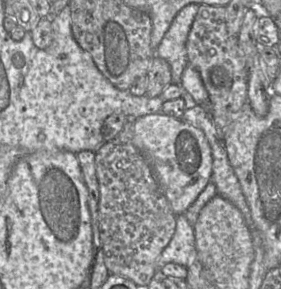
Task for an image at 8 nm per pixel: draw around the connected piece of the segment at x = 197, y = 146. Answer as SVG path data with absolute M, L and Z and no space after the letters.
M163 113L144 115L134 122L133 144L147 158L155 179L175 215L182 215L211 181L212 152L204 133Z

